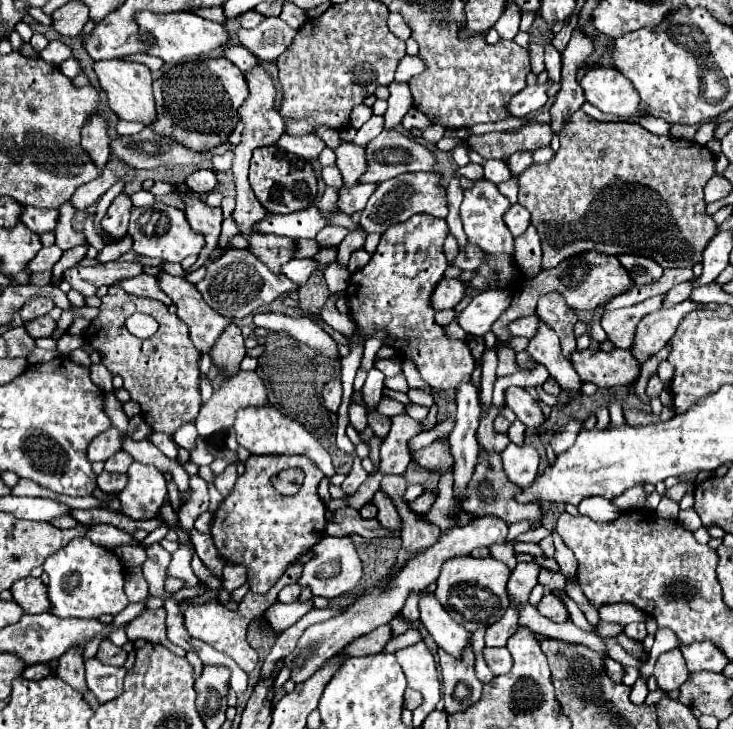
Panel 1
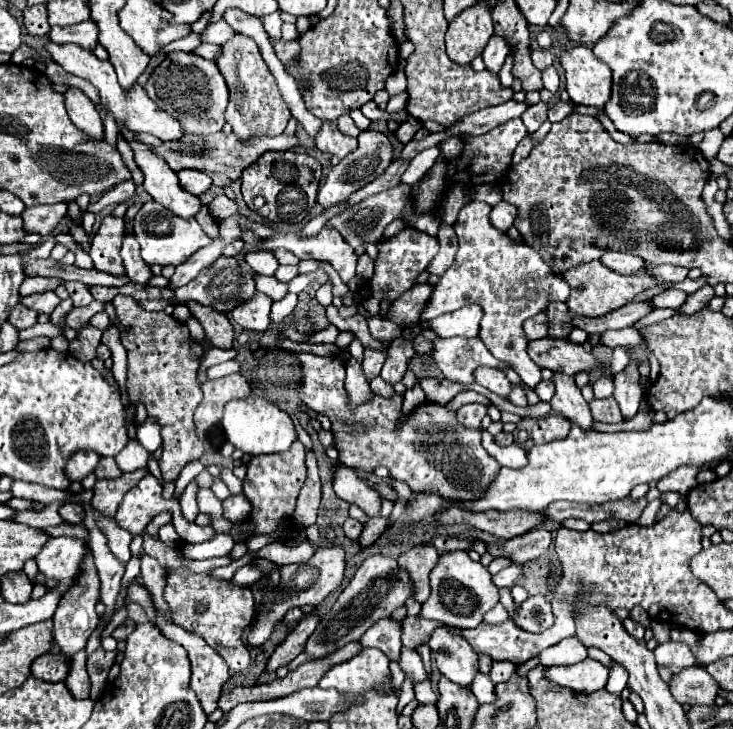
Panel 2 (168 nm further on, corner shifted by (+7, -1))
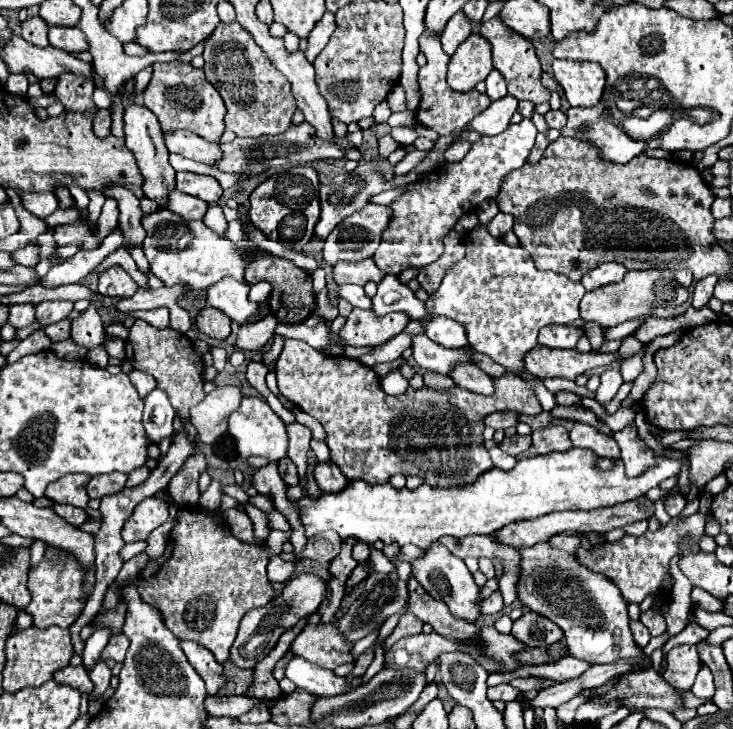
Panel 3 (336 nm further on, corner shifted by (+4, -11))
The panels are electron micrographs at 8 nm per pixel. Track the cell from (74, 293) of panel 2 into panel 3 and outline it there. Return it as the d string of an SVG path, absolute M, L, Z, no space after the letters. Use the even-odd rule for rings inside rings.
M89 306L77 320L71 322L71 338L79 346L85 346L89 350L103 344L105 330L103 330L103 322L95 306Z

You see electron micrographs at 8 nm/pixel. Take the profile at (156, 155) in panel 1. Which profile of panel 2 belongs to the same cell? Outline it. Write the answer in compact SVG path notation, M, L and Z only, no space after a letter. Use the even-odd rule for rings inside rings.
M218 132L218 134L210 134L210 136L184 134L182 138L174 140L174 142L162 142L160 146L150 146L150 150L154 154L158 154L160 158L164 158L166 164L172 166L174 172L184 170L184 168L194 168L194 170L222 172L230 180L238 180L242 170L246 166L250 166L252 162L256 162L256 158L262 156L264 152L268 152L268 150L290 150L290 148L296 148L296 146L298 146L298 138L296 136L286 136L286 134L274 136L274 138L258 136L258 138L252 138L248 144L242 144L242 142L238 142L238 138L234 134L224 136L222 132Z

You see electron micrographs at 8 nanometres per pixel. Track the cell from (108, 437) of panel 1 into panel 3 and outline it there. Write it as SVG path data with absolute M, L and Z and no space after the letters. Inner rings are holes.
M69 474L63 476L61 480L55 480L53 484L49 484L49 488L45 490L45 498L53 500L53 502L61 502L61 504L73 504L79 508L87 508L89 496L87 496L87 482L91 480L91 476L81 476L81 474Z

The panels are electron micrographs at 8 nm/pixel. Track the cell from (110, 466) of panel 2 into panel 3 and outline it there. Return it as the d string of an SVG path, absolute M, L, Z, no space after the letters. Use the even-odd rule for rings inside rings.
M121 472L93 476L87 484L87 494L89 494L89 498L111 496L111 494L121 492L125 488L125 482L127 482L127 474L121 474Z

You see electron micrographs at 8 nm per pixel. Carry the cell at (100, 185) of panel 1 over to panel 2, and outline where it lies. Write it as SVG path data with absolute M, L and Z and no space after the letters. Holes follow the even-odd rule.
M68 202L26 208L22 214L26 232L38 232L42 236L48 236L56 228L56 224L66 216L66 212L68 212Z

